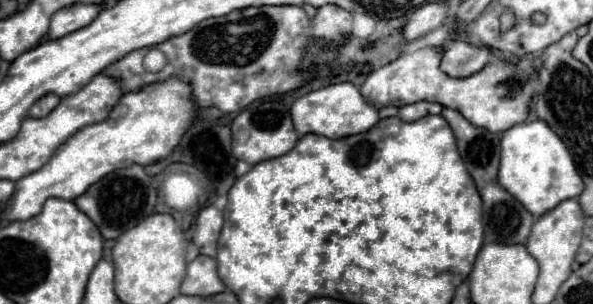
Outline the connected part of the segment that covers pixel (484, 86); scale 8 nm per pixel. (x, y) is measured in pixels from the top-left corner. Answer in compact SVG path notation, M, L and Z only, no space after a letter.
M423 47L413 53L401 55L395 61L379 67L377 71L371 71L359 91L363 99L375 109L387 105L403 107L417 101L441 103L443 107L459 111L469 123L475 123L475 127L487 127L487 131L491 133L503 133L527 119L529 101L537 93L539 85L537 73L529 61L519 61L513 65L495 59L487 63L487 67L479 71L479 75L471 75L471 79L451 79L439 69L439 59L441 55L437 47Z

